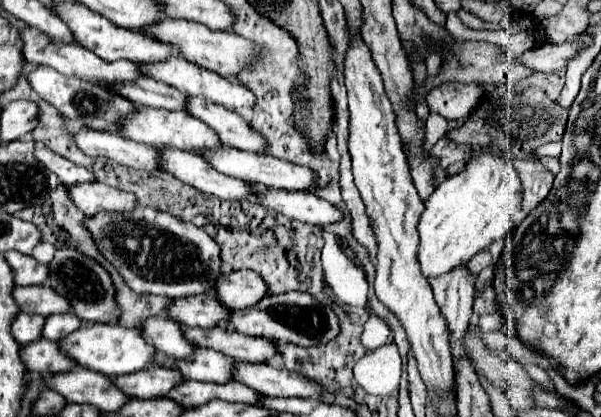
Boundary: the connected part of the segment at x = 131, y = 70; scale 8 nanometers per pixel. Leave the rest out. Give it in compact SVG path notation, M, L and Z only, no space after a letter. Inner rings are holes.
M24 29L20 31L22 39L24 39L24 57L30 63L36 65L48 65L52 69L56 69L58 73L66 75L66 77L78 77L78 79L86 79L86 81L104 81L104 83L126 83L126 81L138 81L138 77L144 77L144 73L140 71L140 65L132 63L132 61L102 61L98 55L90 53L90 49L82 49L82 45L72 43L66 45L62 41L56 41L52 37L48 37L46 33L40 33L38 29Z

